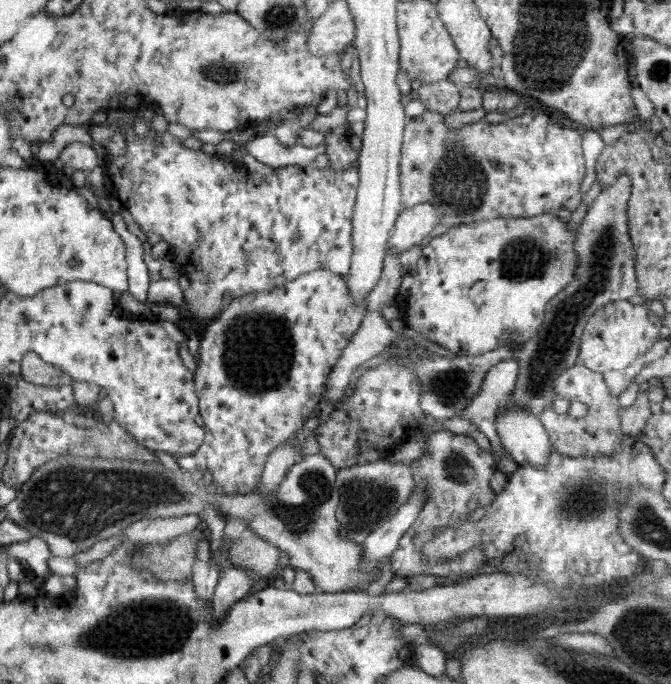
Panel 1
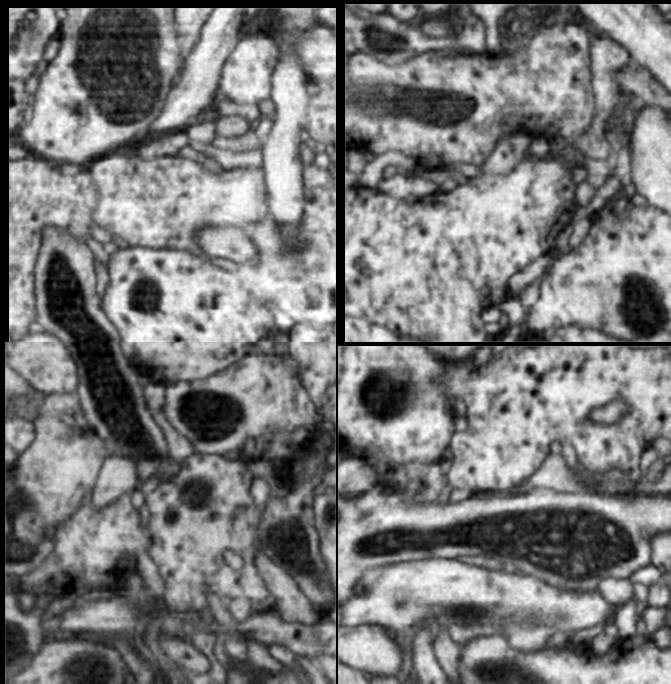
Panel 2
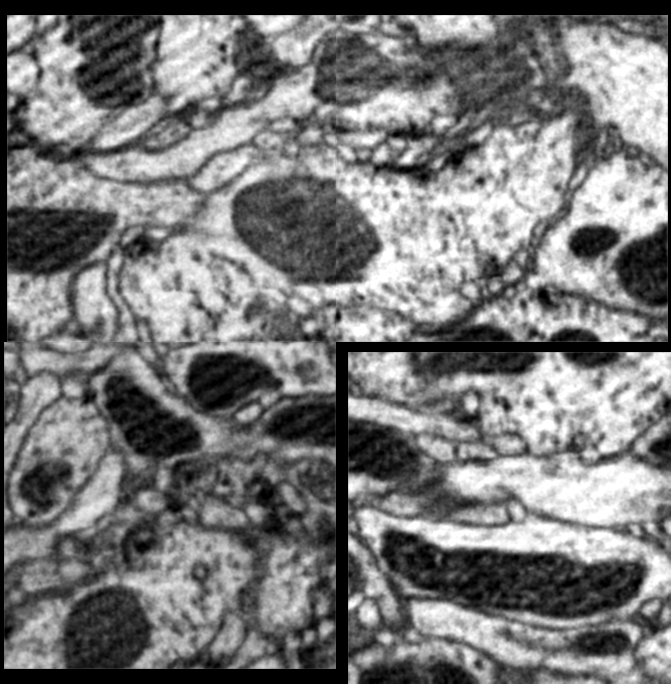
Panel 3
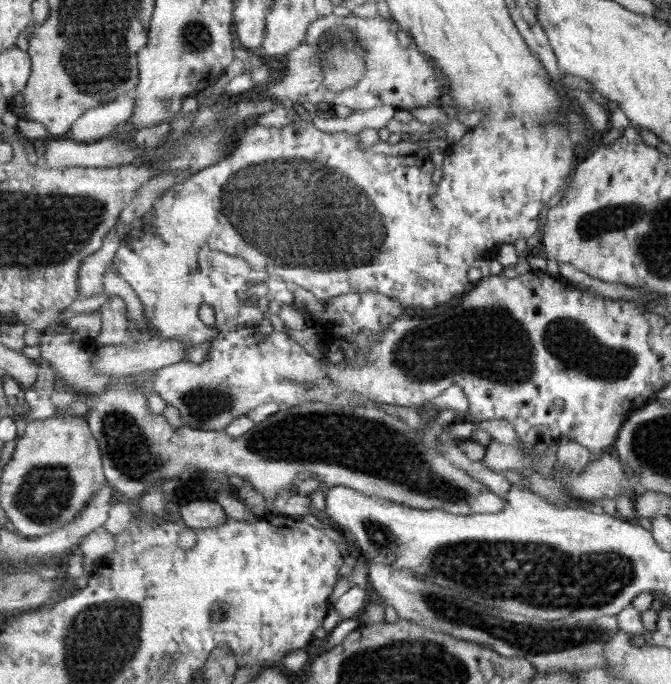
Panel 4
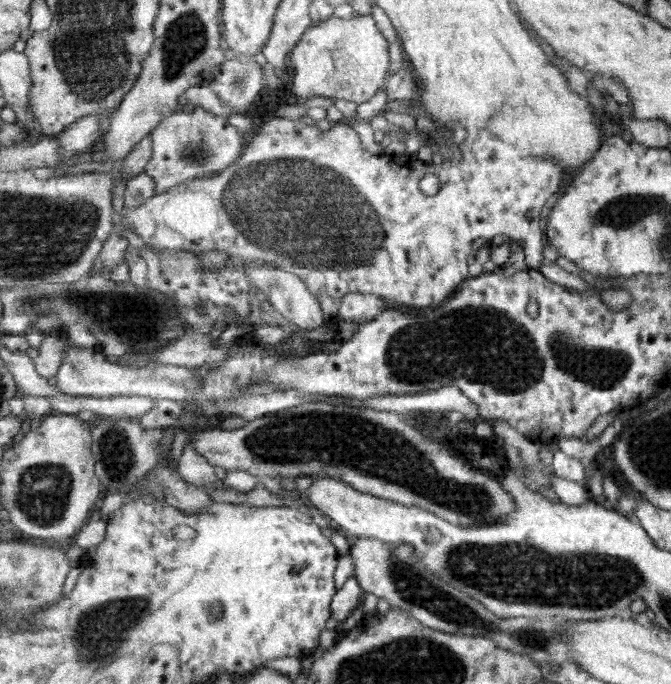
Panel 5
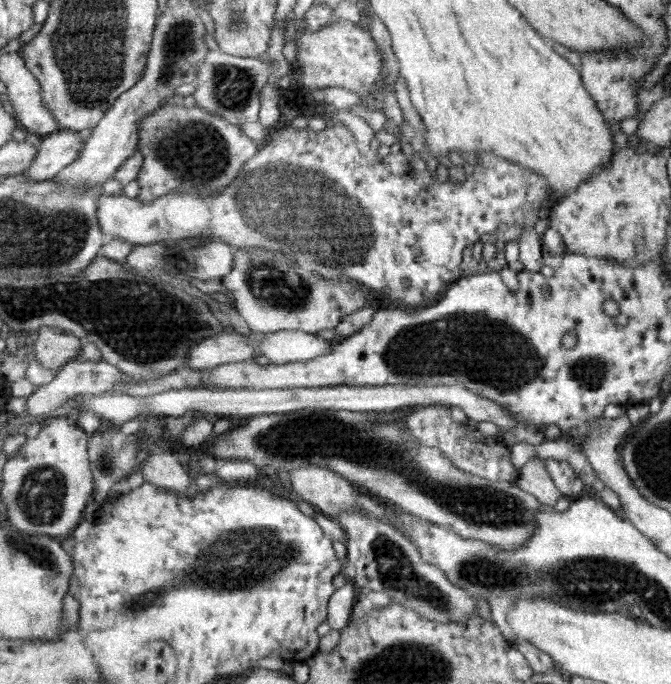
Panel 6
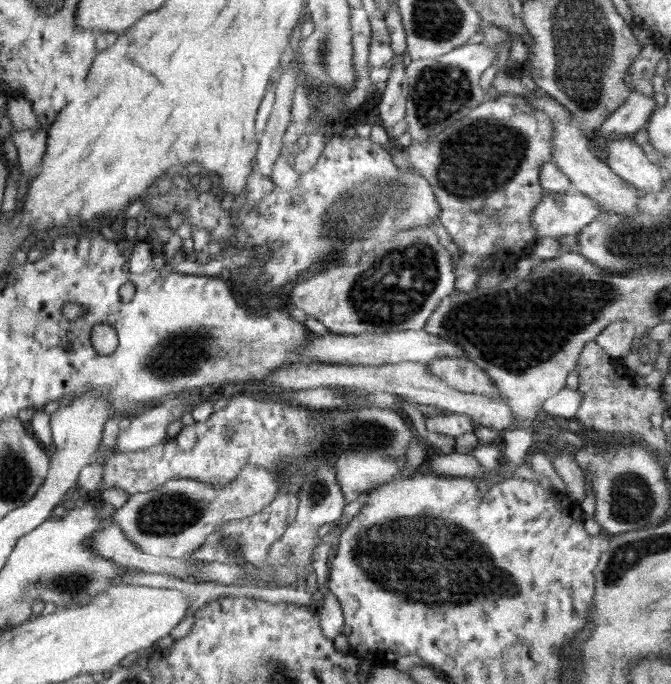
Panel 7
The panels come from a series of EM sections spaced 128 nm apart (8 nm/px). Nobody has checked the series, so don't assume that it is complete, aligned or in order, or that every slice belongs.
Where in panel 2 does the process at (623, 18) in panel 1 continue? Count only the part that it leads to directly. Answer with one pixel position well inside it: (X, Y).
(18, 64)

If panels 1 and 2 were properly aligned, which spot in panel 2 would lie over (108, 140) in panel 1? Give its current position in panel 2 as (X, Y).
(563, 183)

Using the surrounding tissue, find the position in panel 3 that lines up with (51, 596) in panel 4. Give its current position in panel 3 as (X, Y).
(55, 580)

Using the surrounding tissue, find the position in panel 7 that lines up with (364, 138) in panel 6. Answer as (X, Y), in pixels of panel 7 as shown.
(306, 138)

